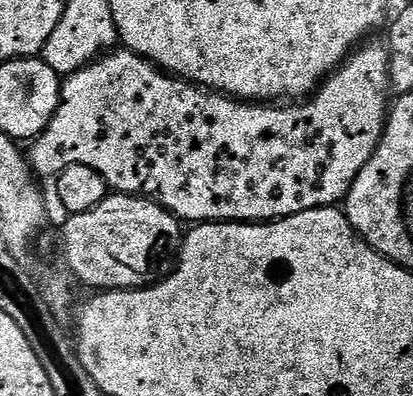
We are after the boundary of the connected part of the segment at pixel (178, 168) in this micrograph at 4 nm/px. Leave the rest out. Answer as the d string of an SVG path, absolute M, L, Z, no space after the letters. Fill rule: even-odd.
M373 42L362 43L356 50L350 52L340 68L326 78L321 83L321 87L308 99L304 102L286 103L289 104L286 108L277 108L281 106L273 102L246 102L226 96L223 92L214 92L212 88L190 84L189 81L182 80L179 76L170 75L158 68L156 64L145 60L124 46L106 51L104 55L84 68L69 74L64 83L60 85L57 113L51 118L47 130L43 130L30 147L34 148L28 149L27 159L38 177L55 178L60 172L67 170L67 166L91 166L91 170L99 170L99 174L103 174L103 178L109 183L114 193L144 196L146 200L161 204L172 216L176 216L182 222L188 222L188 220L193 220L189 222L268 222L281 220L284 216L294 216L303 210L340 205L349 195L355 178L359 178L359 170L363 170L363 166L371 162L381 136L385 133L385 121L391 107L388 47L384 43L369 43Z

